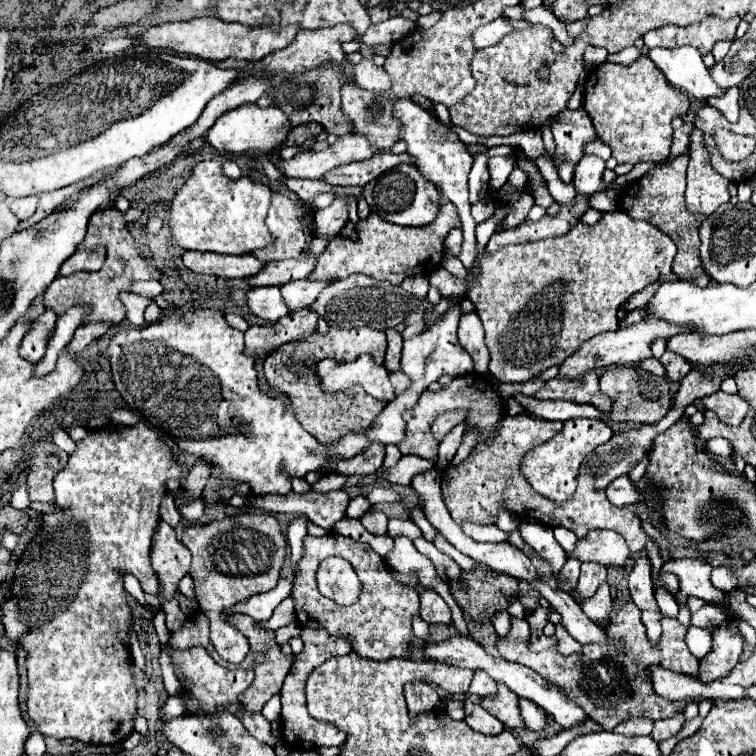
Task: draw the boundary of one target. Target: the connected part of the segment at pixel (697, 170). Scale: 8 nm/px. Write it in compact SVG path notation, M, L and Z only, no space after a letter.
M695 127L689 139L691 139L691 165L687 169L685 205L687 211L707 217L721 203L729 201L729 191L727 191L729 181L711 167L709 151L705 149L703 131Z

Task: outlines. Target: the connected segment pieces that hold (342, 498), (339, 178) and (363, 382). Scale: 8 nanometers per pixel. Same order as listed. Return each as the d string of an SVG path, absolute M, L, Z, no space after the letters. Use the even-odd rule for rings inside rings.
M339 491L329 493L267 493L267 495L249 495L249 507L261 509L261 511L283 511L291 515L305 515L315 525L323 527L325 531L333 529L333 523L345 517L345 509L349 505L349 495Z
M389 151L385 153L379 153L367 161L357 161L357 163L351 163L351 165L341 165L341 167L335 167L331 169L323 181L327 185L367 185L369 181L381 177L383 173L391 171L397 163L411 163L415 165L415 159L409 157L407 153L401 153L401 155L393 155Z
M361 355L351 363L323 359L315 367L315 375L323 393L337 393L359 385L371 397L387 401L395 398L389 371L383 365L375 365L371 355Z

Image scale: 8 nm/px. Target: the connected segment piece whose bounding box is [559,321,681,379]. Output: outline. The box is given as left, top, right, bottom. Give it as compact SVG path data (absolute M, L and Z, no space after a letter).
M639 321L639 323L635 323L633 327L627 327L627 329L617 329L617 331L601 333L599 337L591 337L589 341L579 345L579 349L561 363L559 375L563 379L575 379L575 377L583 377L585 373L595 371L595 369L633 365L637 361L643 361L643 359L651 357L649 343L653 339L657 339L657 337L669 339L669 337L673 337L677 333L681 333L681 331L679 329L671 329L671 325L663 325L661 321Z

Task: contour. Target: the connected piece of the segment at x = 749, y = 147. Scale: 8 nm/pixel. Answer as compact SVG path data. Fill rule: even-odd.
M715 129L713 139L715 139L723 159L727 159L727 161L741 161L741 159L749 157L755 149L755 139L753 137L735 135L727 129Z

